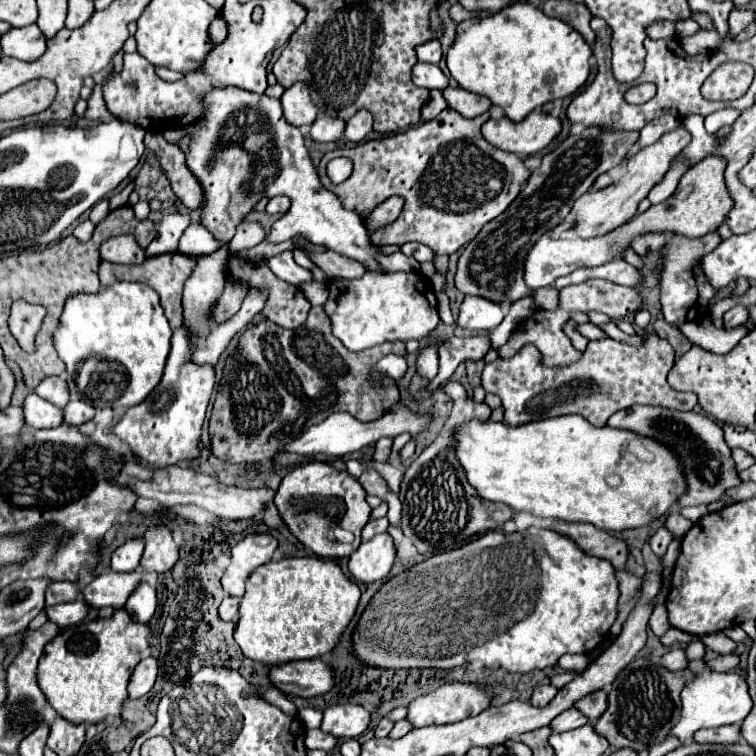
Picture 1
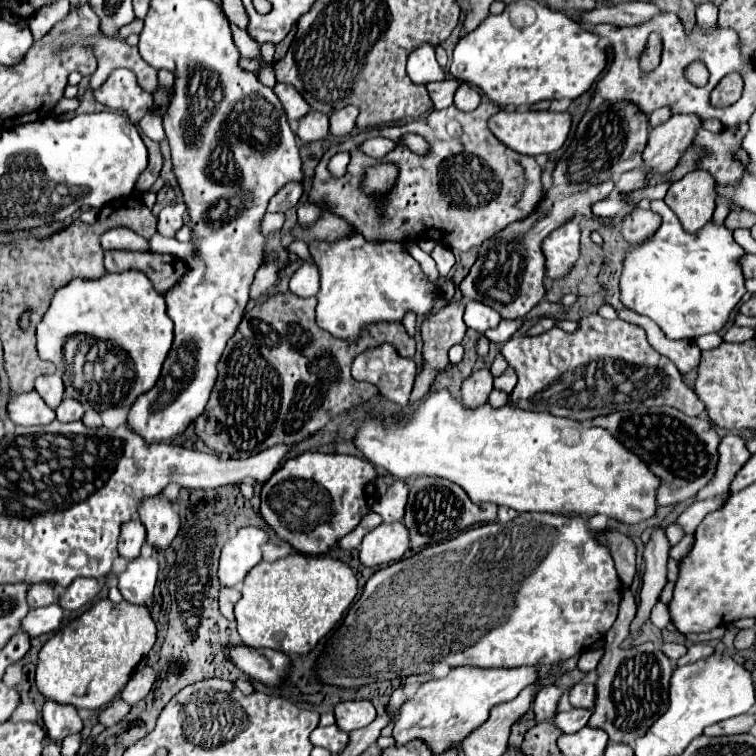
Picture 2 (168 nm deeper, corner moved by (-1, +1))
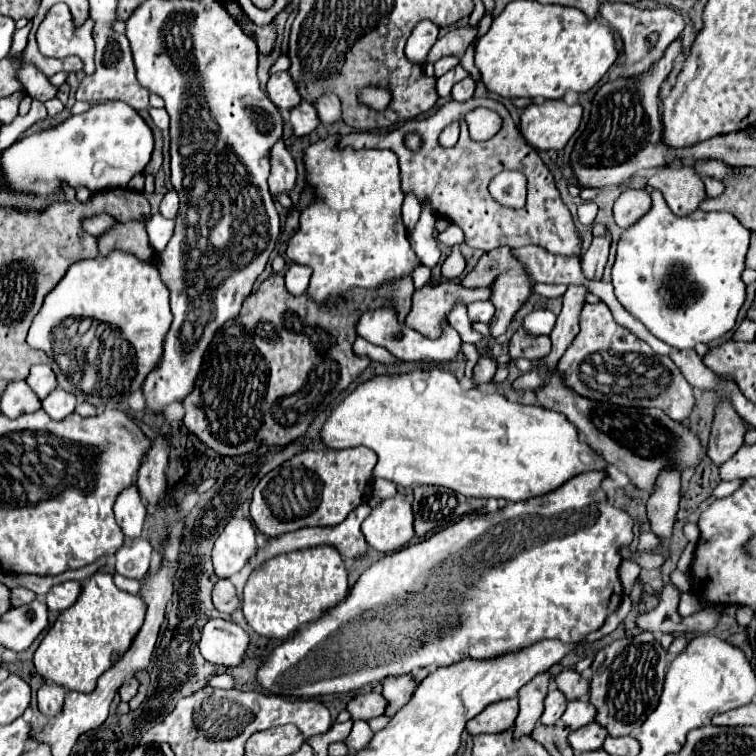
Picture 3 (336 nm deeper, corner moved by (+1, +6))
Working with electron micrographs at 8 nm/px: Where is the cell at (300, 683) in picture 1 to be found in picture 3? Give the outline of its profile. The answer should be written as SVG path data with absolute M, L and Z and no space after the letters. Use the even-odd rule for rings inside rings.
M209 619L203 627L199 649L203 659L213 665L239 665L247 651L249 635L229 619Z

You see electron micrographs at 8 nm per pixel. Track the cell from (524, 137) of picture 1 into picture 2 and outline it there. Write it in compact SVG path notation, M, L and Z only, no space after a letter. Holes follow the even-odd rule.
M527 110L527 112L499 112L495 116L489 118L489 130L497 136L499 142L503 142L505 146L509 146L511 150L519 152L519 154L529 154L529 156L537 156L537 154L551 154L555 150L559 150L569 134L571 128L571 116L567 112L535 112L535 110Z

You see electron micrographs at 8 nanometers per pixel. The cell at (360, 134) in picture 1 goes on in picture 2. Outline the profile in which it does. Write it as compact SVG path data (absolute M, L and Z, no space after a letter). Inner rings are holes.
M349 106L339 112L333 112L331 114L331 134L349 136L357 128L357 116L359 116L357 106Z

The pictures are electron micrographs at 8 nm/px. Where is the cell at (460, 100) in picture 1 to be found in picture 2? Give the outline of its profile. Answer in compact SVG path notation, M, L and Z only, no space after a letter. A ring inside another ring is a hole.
M463 82L455 92L455 106L461 112L473 112L481 104L481 94L471 84Z

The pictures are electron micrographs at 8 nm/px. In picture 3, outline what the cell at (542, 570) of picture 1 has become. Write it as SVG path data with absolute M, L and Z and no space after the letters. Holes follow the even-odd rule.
M605 471L581 473L547 495L541 495L541 497L529 499L529 501L521 501L521 503L507 503L507 507L497 509L495 513L487 513L487 511L469 513L461 521L423 539L421 543L407 545L405 549L385 555L383 559L379 559L377 563L373 563L369 569L363 571L363 575L357 579L357 583L353 585L353 589L341 603L327 609L319 619L307 623L291 639L277 645L271 651L271 655L259 665L257 683L271 695L315 697L315 695L353 691L367 683L377 683L381 679L385 679L387 675L413 673L421 667L453 665L455 661L461 661L467 655L473 659L491 659L491 657L497 657L497 655L503 655L509 651L517 651L521 647L529 647L531 643L541 641L541 639L559 639L563 643L581 641L587 633L599 629L605 623L607 615L619 607L621 597L623 597L623 587L619 581L619 565L623 561L621 547L627 547L633 541L633 519L625 511L615 509L607 501L607 493L601 489L603 479L607 479L607 477L609 475Z

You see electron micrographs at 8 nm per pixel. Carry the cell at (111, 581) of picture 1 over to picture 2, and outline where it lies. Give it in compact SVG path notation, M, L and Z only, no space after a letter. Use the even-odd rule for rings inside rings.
M79 578L69 588L61 590L59 604L67 610L79 610L99 598L103 584L97 578Z

